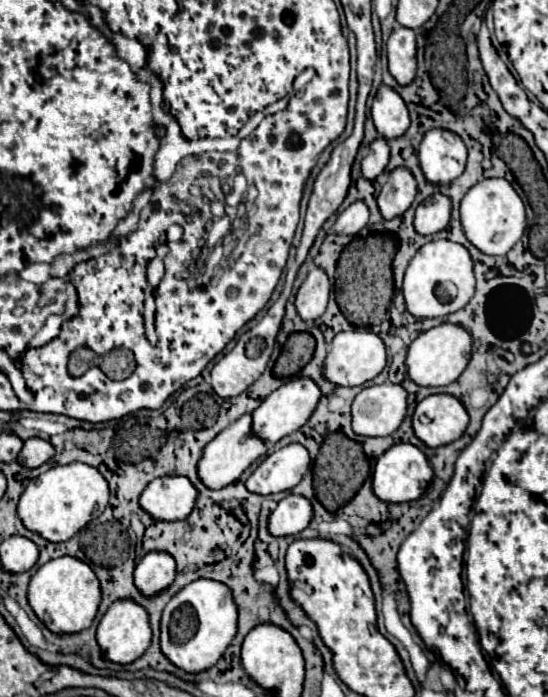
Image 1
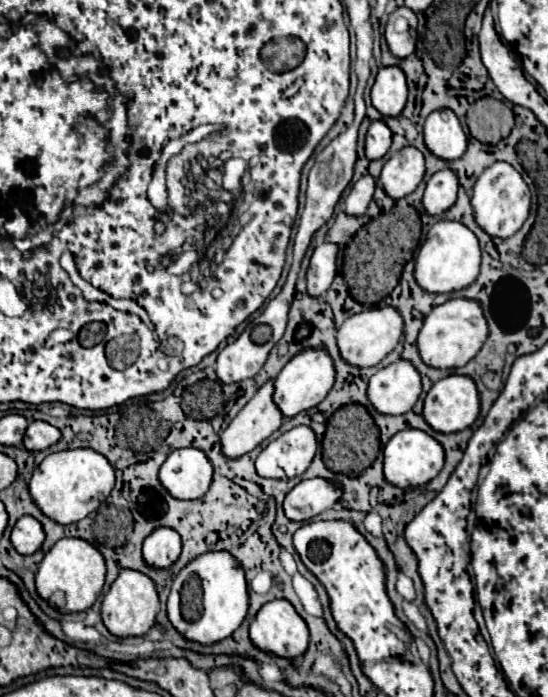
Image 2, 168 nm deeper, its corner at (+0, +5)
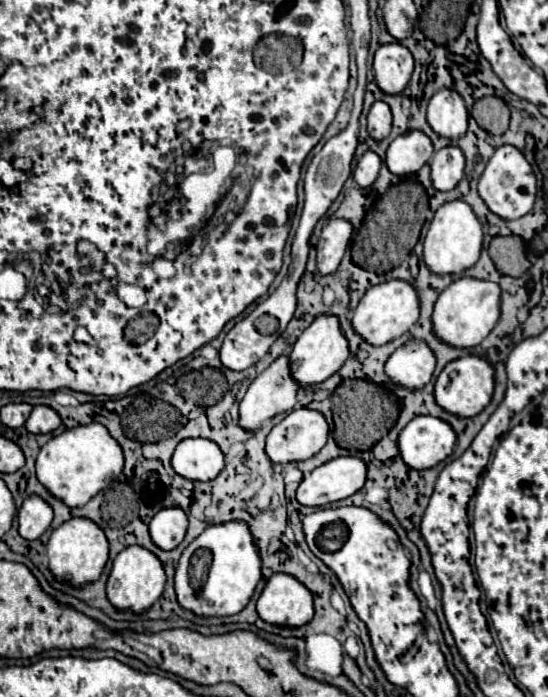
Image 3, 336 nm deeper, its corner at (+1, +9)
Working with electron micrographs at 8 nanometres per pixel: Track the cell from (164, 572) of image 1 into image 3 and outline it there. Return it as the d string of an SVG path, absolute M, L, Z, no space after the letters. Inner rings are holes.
M163 508L149 522L151 540L165 552L177 548L183 542L185 532L187 532L187 516L181 508Z

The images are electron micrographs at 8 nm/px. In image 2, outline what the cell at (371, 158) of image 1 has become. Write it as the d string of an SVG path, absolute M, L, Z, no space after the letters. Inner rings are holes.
M382 120L372 122L372 126L370 126L368 134L366 134L366 156L370 160L382 158L388 152L390 142L392 142L390 128Z

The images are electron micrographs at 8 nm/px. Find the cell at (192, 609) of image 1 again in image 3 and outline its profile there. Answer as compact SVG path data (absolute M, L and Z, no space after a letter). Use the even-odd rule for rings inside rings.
M245 522L213 524L181 554L175 570L175 594L181 608L195 616L231 616L241 612L261 580L259 550Z

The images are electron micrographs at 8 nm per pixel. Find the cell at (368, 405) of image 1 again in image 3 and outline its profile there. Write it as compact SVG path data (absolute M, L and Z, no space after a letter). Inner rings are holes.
M409 340L397 348L385 362L385 374L393 384L401 384L409 392L421 390L433 376L435 356L421 340Z

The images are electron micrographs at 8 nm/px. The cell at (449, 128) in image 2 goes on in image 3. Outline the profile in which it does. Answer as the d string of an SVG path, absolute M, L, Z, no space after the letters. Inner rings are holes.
M439 90L427 106L427 122L441 138L457 140L467 132L467 108L455 90Z

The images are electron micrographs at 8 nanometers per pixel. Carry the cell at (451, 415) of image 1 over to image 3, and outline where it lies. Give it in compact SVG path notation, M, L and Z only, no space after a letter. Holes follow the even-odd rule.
M463 356L459 360L449 362L435 380L433 396L437 406L441 406L445 412L455 414L459 418L477 416L493 396L493 374L495 374L493 366L481 356Z

